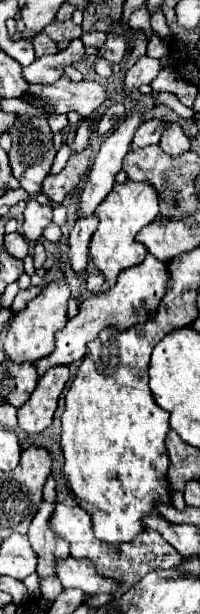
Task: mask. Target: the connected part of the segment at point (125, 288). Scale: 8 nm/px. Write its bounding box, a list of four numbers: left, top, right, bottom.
[32,255,168,377]

